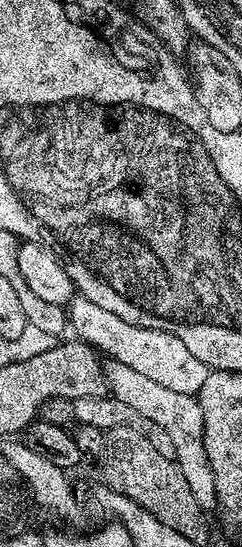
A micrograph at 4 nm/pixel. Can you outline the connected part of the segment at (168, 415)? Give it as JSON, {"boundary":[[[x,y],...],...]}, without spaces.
{"boundary":[[[110,360],[105,363],[104,369],[106,384],[113,398],[124,400],[128,408],[140,412],[140,416],[148,416],[152,424],[160,424],[160,428],[164,428],[164,433],[172,439],[173,459],[178,463],[180,472],[184,472],[184,481],[188,484],[192,496],[196,496],[196,504],[200,504],[202,510],[213,511],[218,504],[216,484],[212,480],[212,468],[204,452],[204,412],[200,412],[197,397],[172,392],[124,363]]]}

